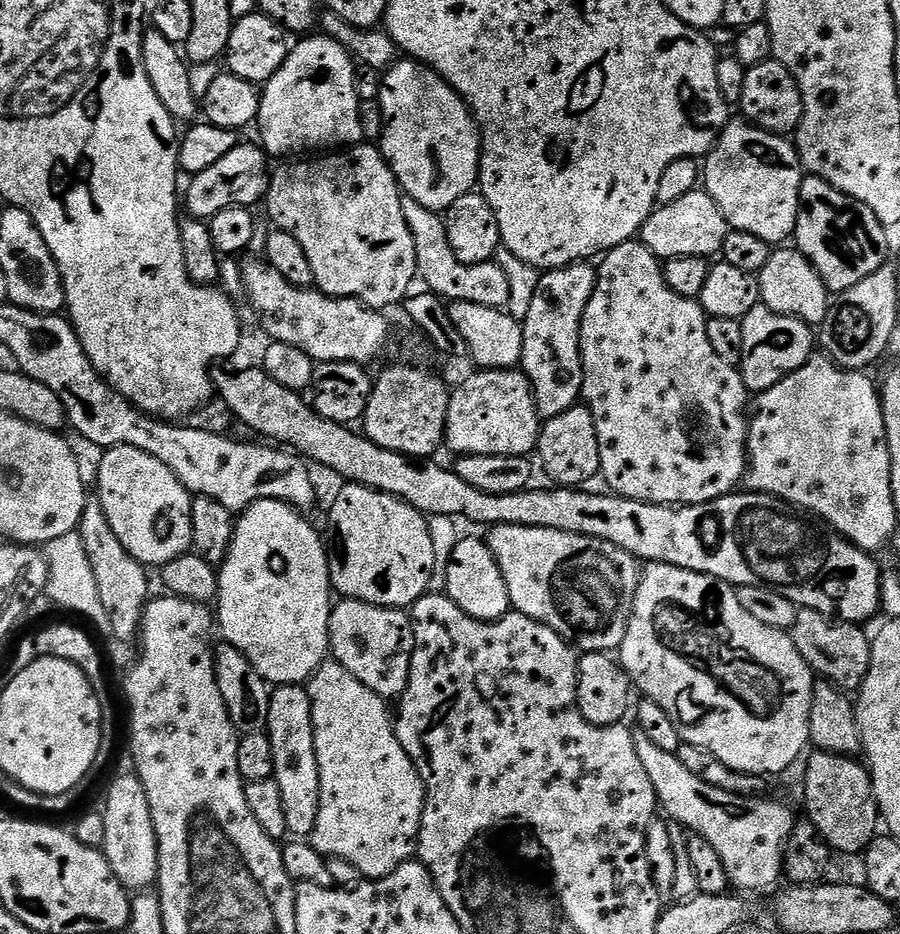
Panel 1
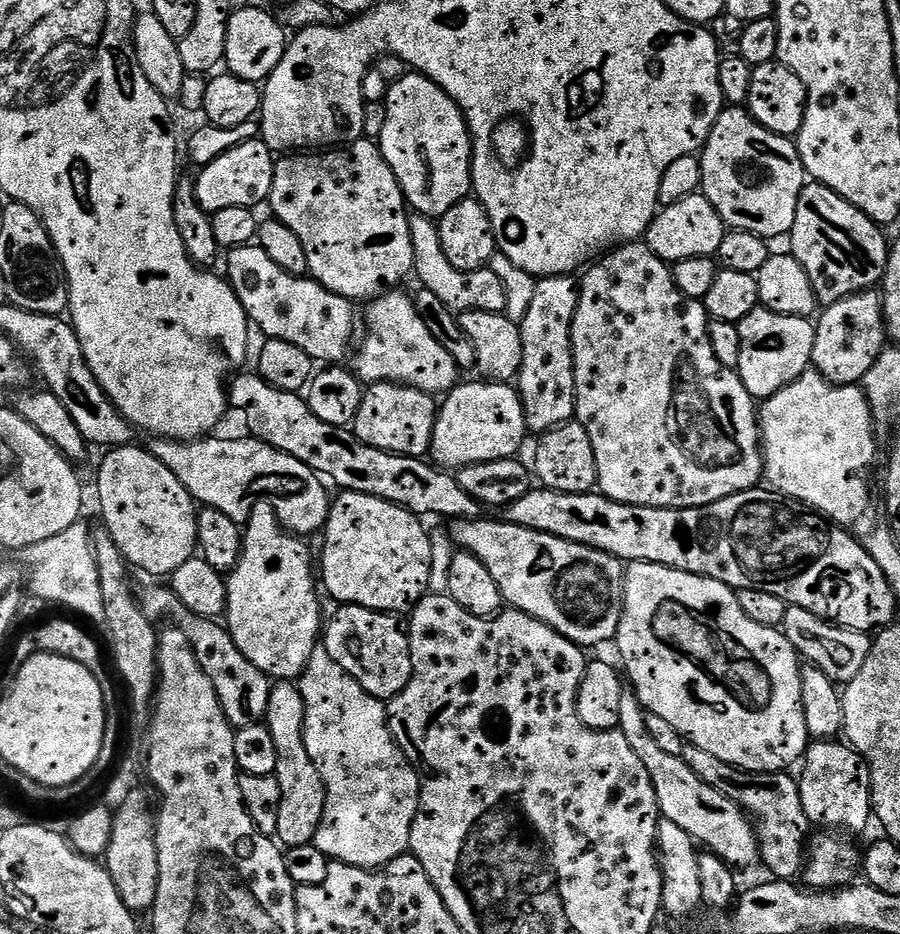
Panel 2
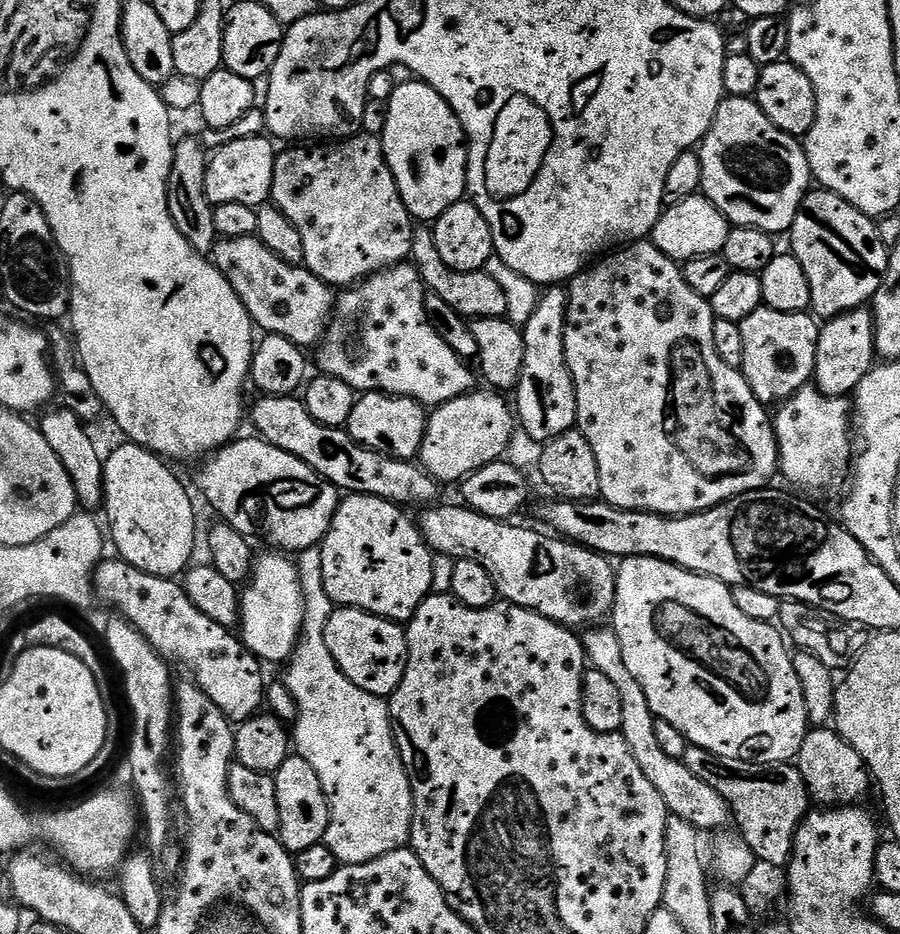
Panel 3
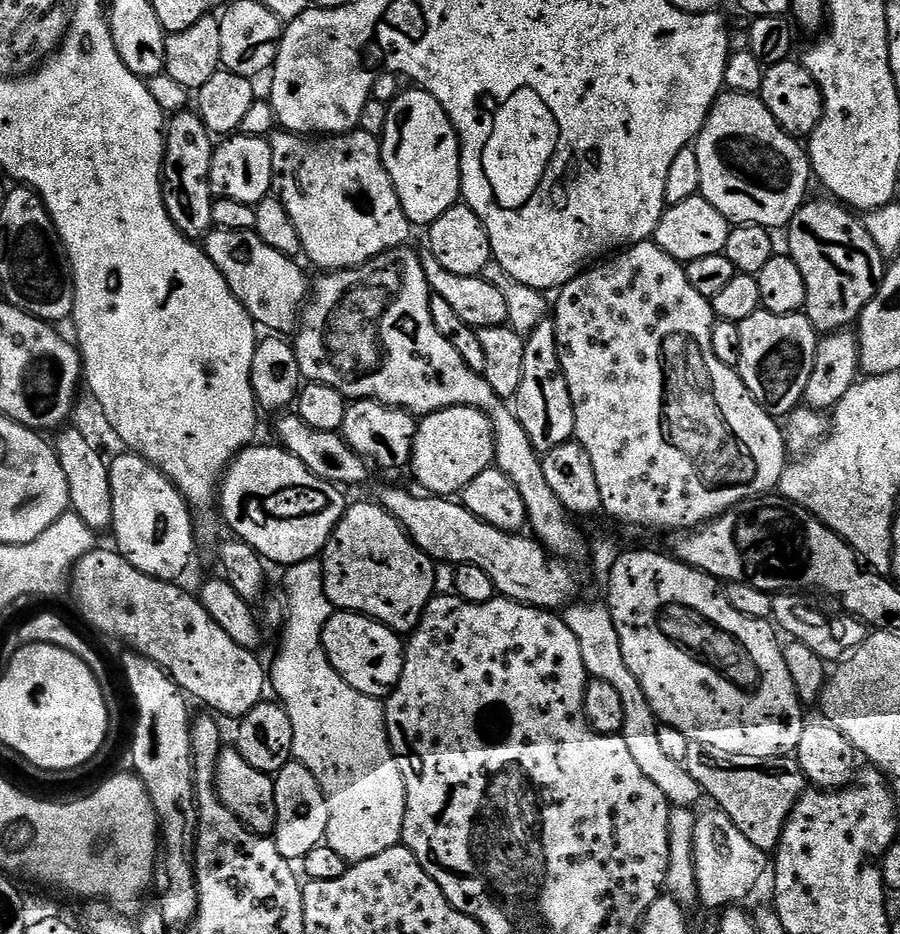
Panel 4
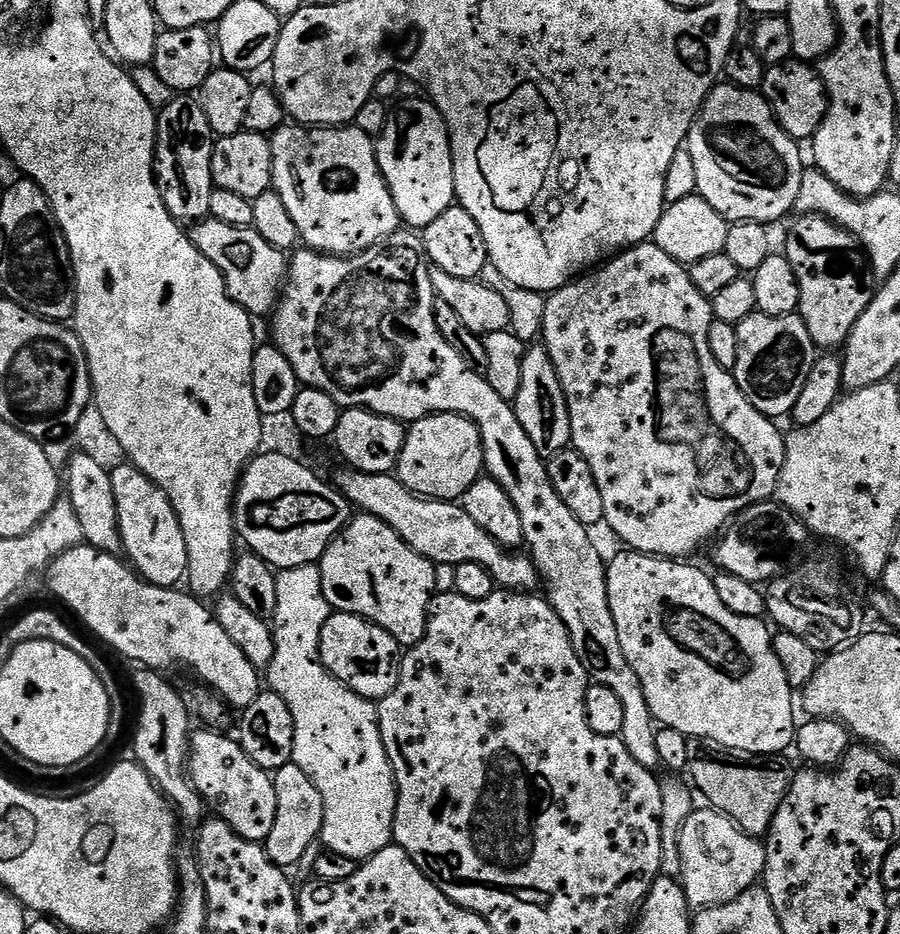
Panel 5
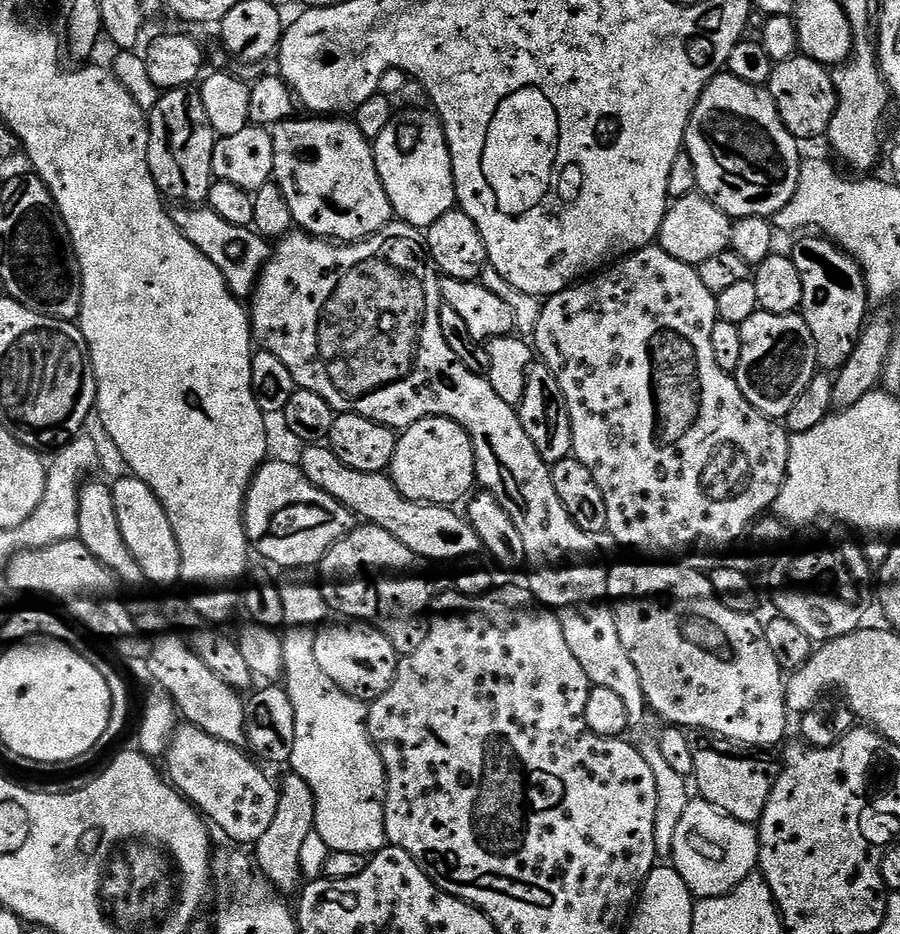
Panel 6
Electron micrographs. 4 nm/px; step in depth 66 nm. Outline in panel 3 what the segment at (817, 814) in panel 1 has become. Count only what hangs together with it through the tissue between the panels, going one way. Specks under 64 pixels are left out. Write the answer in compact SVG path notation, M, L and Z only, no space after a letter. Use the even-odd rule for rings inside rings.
M830 728L811 729L800 747L796 765L807 784L809 797L821 807L847 807L859 803L871 787L871 773L858 754L839 733Z

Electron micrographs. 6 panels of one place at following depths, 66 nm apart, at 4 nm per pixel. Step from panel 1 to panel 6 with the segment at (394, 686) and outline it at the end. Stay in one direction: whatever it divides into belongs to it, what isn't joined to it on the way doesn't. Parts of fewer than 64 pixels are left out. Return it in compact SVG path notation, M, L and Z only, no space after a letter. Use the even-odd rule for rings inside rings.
M363 622L340 623L344 624L329 623L316 632L314 658L318 666L322 666L322 674L326 674L326 678L330 678L336 688L359 700L374 701L390 690L396 673L398 653L390 638L386 638L386 634L377 628Z

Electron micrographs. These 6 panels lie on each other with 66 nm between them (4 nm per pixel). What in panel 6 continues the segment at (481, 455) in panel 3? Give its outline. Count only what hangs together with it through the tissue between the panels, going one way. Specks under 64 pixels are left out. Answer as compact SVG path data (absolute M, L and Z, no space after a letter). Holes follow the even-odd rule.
M441 416L414 422L399 433L390 475L396 489L414 502L456 506L477 487L476 459L470 434L466 434L458 422Z

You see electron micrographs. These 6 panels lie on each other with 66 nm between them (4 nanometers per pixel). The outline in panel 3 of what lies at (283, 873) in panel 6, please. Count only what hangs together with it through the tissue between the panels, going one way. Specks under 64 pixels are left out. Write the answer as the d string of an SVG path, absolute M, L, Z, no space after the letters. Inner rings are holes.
M289 754L286 762L276 773L276 789L278 790L278 814L280 815L280 845L290 854L310 850L310 846L321 843L328 829L328 795L324 793L322 782L306 762L306 758Z

